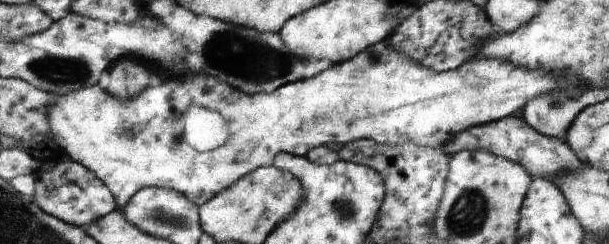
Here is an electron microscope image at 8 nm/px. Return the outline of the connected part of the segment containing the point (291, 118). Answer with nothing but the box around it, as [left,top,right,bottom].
[50,38,586,211]

